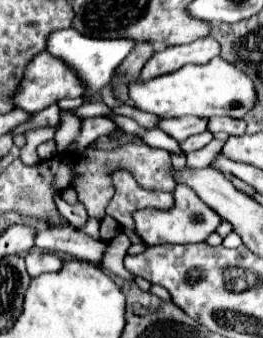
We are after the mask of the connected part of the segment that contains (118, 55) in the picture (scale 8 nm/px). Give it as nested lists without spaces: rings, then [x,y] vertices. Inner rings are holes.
[[[75,28],[57,30],[47,40],[47,52],[51,52],[57,58],[63,58],[87,84],[89,92],[95,92],[111,82],[113,70],[125,60],[125,56],[131,52],[133,46],[135,46],[135,40],[99,40],[99,38],[83,36],[75,32]]]

